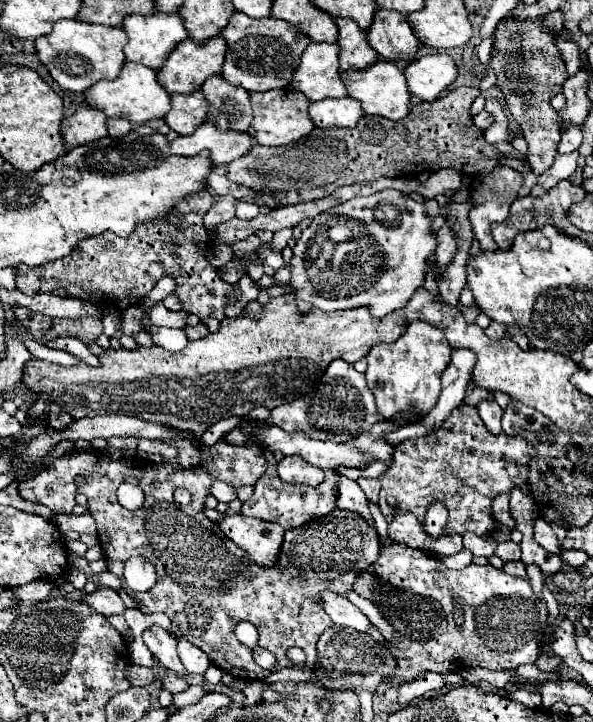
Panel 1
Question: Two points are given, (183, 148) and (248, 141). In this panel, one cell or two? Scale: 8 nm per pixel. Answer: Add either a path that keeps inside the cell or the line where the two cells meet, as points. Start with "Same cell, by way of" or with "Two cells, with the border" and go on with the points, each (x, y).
Same cell, by way of (199, 146)

